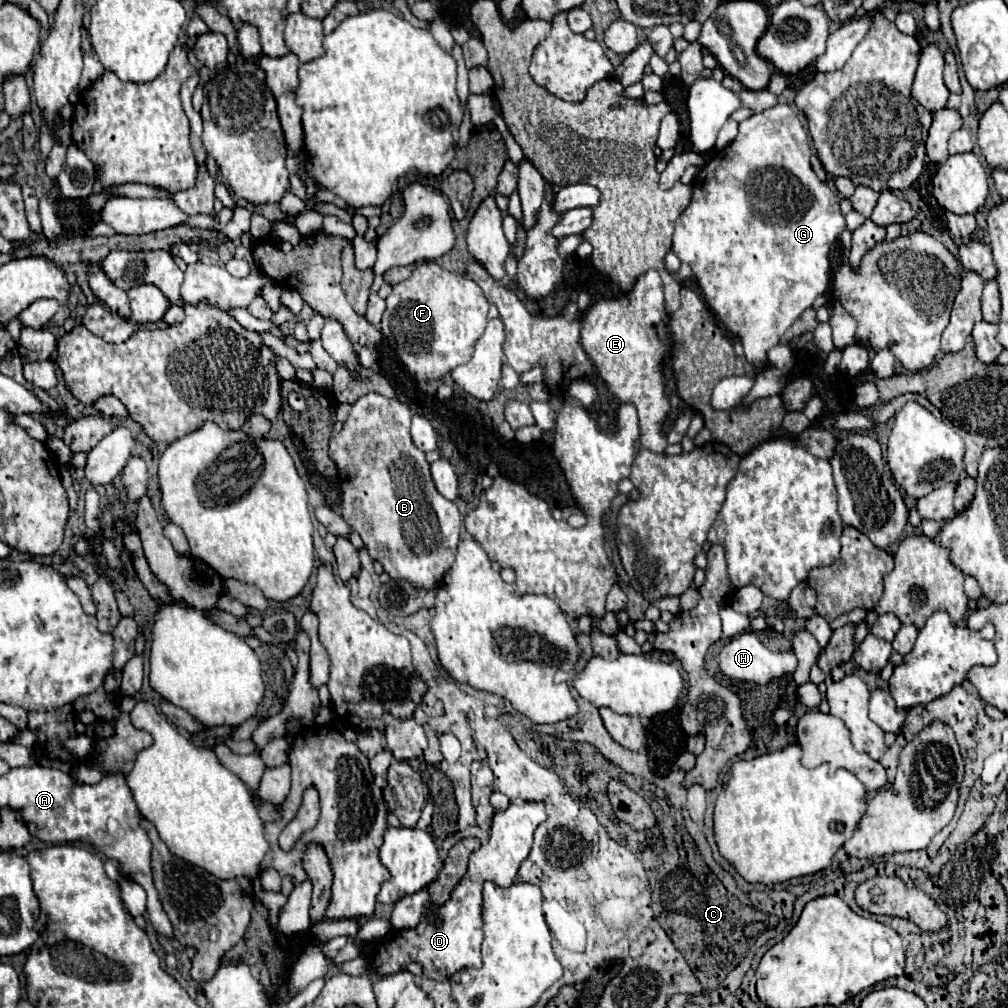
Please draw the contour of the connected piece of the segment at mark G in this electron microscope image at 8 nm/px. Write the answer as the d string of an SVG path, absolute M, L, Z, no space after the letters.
M776 104L776 106L772 106L772 108L768 108L768 110L760 112L760 114L752 114L750 118L742 120L740 126L738 126L736 140L730 146L726 146L724 150L720 150L714 156L714 160L710 160L700 170L700 174L694 178L690 206L676 220L676 228L674 228L674 236L672 236L672 242L674 242L672 250L676 252L676 256L682 262L686 262L694 270L694 274L698 278L698 284L702 280L702 286L700 286L702 296L708 302L710 310L718 316L718 322L722 322L722 326L742 342L744 356L752 364L760 366L760 364L766 364L768 350L774 348L778 344L778 340L782 338L782 334L792 326L792 322L806 308L812 306L814 298L828 292L828 288L830 288L830 260L828 260L828 254L830 254L830 246L838 240L842 230L846 230L846 224L844 224L844 216L840 214L838 200L836 200L834 192L814 174L814 170L810 166L810 144L808 144L808 136L804 132L798 116L794 114L794 110L788 104Z

